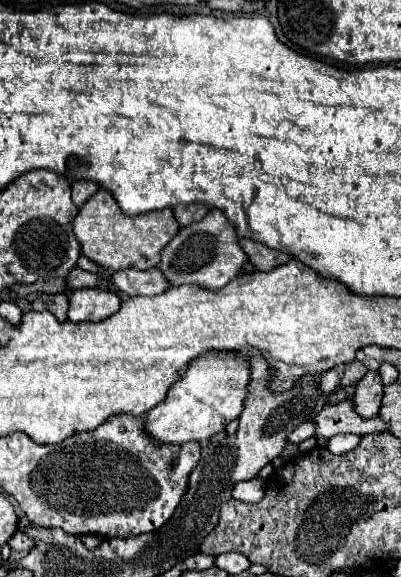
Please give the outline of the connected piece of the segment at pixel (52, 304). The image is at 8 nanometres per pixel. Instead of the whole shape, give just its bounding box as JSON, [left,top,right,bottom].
[32,294,68,320]

